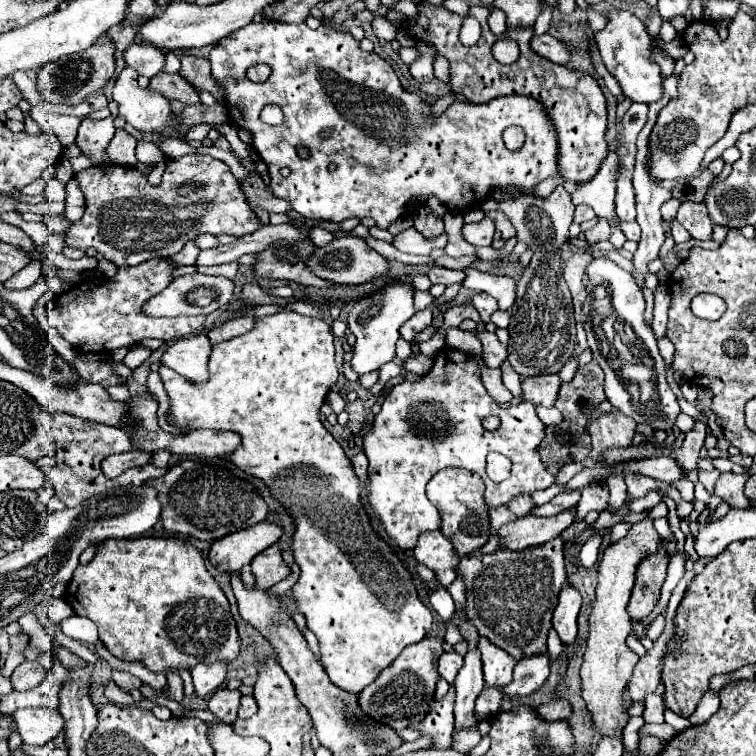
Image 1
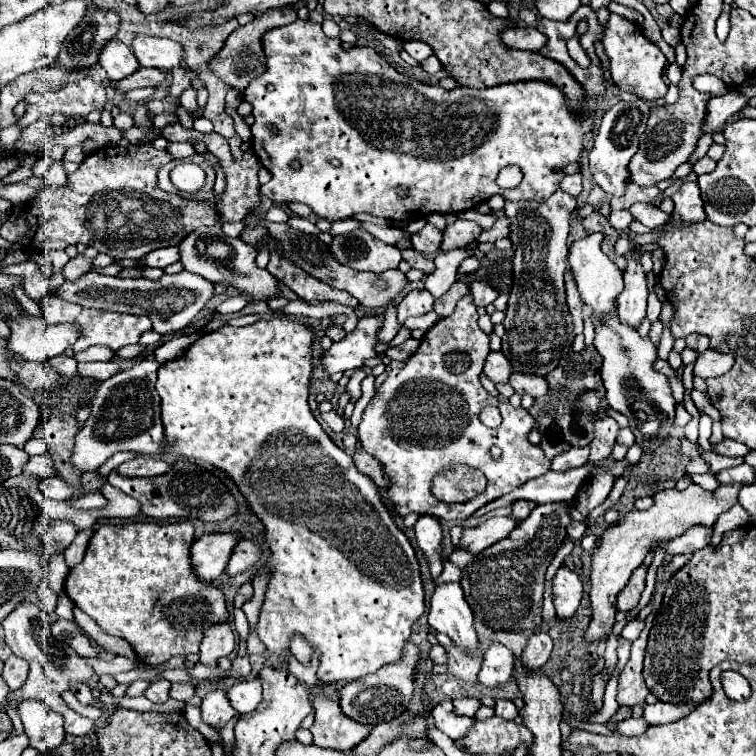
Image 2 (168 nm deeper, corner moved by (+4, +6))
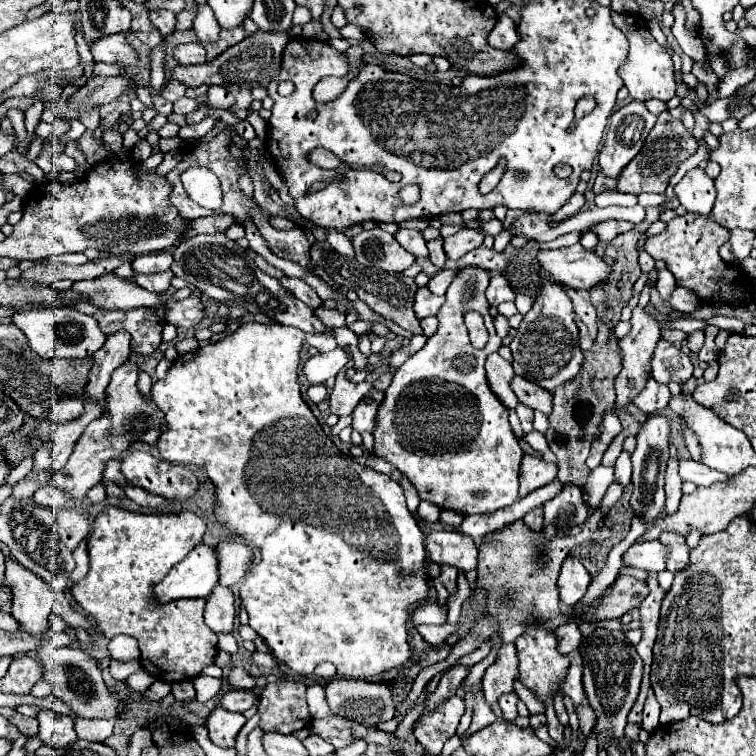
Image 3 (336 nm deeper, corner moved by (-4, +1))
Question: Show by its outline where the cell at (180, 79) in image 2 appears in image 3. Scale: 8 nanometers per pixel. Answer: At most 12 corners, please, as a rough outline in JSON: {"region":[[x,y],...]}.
{"region":[[170,81],[160,89],[160,95],[168,101],[184,97],[186,85]]}

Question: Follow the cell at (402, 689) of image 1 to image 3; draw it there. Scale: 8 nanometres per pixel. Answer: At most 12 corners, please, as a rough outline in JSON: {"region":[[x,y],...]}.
{"region":[[336,677],[326,683],[332,713],[356,723],[390,721],[388,683]]}

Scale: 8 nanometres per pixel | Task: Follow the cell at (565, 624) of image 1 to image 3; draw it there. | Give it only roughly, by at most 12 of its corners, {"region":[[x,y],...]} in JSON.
{"region":[[572,555],[558,575],[560,601],[574,607],[590,585],[590,573]]}

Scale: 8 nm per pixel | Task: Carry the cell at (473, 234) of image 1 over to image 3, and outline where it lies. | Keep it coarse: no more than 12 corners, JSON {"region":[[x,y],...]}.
{"region":[[460,229],[444,239],[450,259],[460,259],[480,247],[484,233]]}

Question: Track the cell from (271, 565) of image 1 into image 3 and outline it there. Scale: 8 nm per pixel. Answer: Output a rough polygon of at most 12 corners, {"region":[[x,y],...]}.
{"region":[[224,541],[214,547],[220,585],[236,585],[252,565],[252,549]]}

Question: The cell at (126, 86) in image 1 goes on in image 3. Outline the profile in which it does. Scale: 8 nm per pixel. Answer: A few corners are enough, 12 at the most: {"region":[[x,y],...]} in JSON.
{"region":[[124,33],[90,43],[94,61],[136,63],[136,51]]}

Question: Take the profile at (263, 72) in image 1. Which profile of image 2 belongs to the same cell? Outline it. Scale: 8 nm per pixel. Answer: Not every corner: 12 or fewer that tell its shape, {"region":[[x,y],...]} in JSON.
{"region":[[284,6],[238,26],[210,70],[242,92],[264,74],[264,32],[296,20]]}

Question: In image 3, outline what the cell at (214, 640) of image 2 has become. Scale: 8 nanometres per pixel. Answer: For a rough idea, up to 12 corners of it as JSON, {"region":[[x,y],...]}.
{"region":[[216,585],[206,597],[204,619],[214,633],[234,625],[234,593]]}

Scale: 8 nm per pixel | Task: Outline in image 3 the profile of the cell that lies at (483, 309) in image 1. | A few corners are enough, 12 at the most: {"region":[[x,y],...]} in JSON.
{"region":[[494,273],[486,289],[492,307],[516,297],[510,281]]}

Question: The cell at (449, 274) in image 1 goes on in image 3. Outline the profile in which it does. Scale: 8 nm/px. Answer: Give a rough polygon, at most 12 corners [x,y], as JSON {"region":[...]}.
{"region":[[398,229],[394,239],[414,257],[428,257],[422,231]]}

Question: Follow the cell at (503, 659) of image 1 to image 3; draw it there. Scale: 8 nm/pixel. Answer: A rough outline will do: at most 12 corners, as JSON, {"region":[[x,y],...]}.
{"region":[[504,643],[486,669],[482,693],[490,707],[512,691],[516,647]]}

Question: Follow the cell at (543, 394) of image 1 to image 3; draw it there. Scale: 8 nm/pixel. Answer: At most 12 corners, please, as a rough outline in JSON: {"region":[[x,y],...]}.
{"region":[[514,375],[510,389],[526,407],[552,413],[552,395]]}

